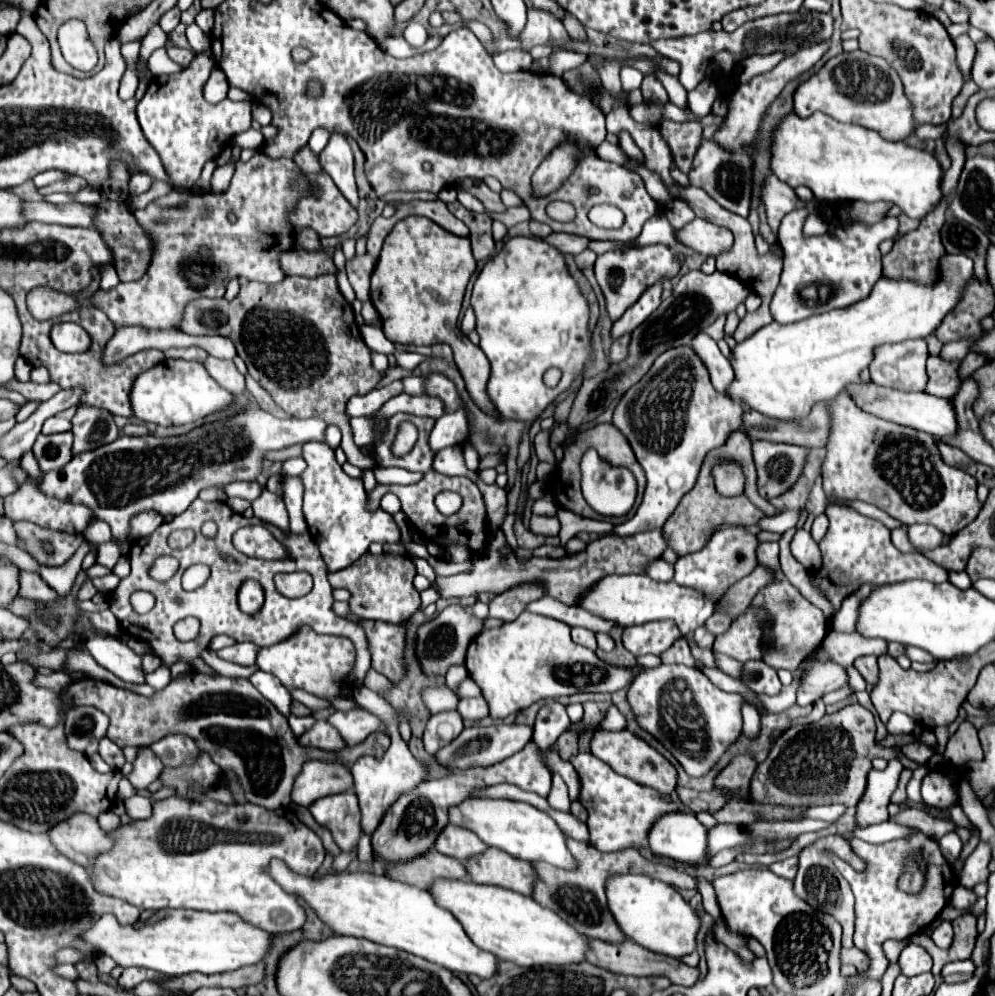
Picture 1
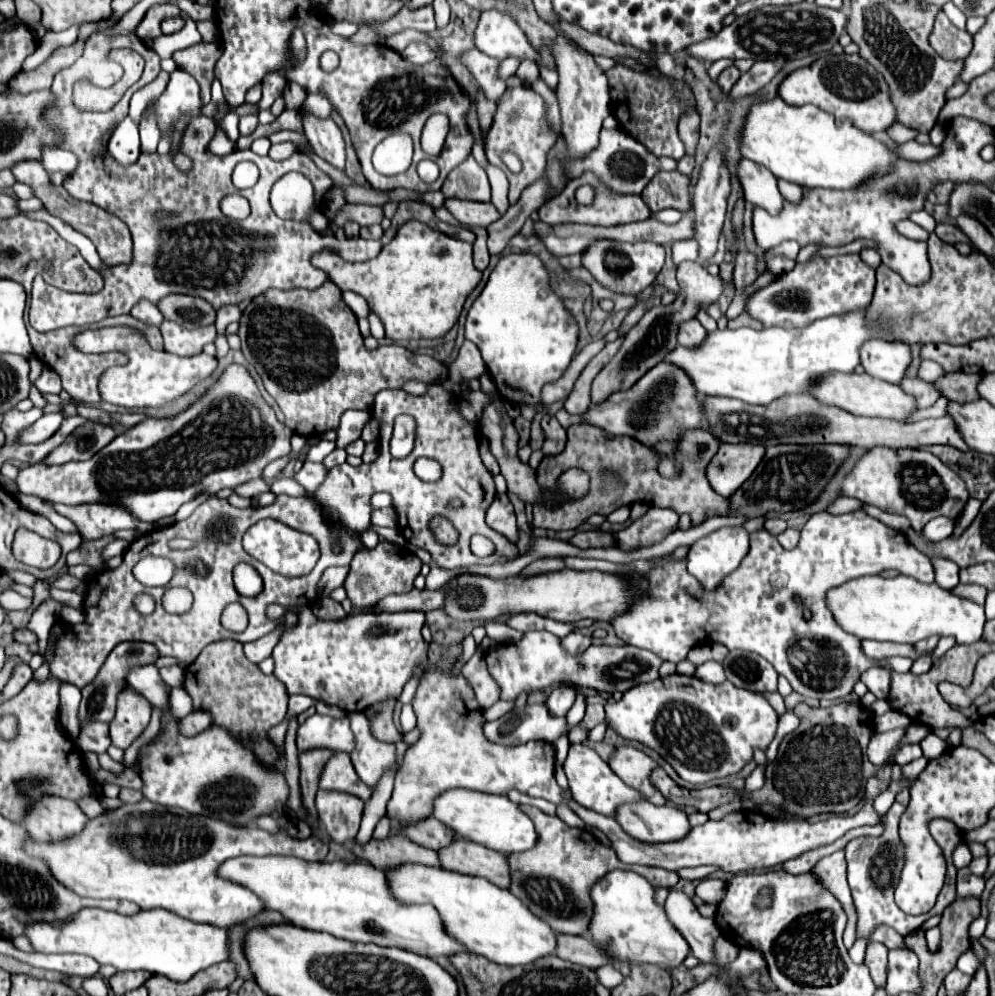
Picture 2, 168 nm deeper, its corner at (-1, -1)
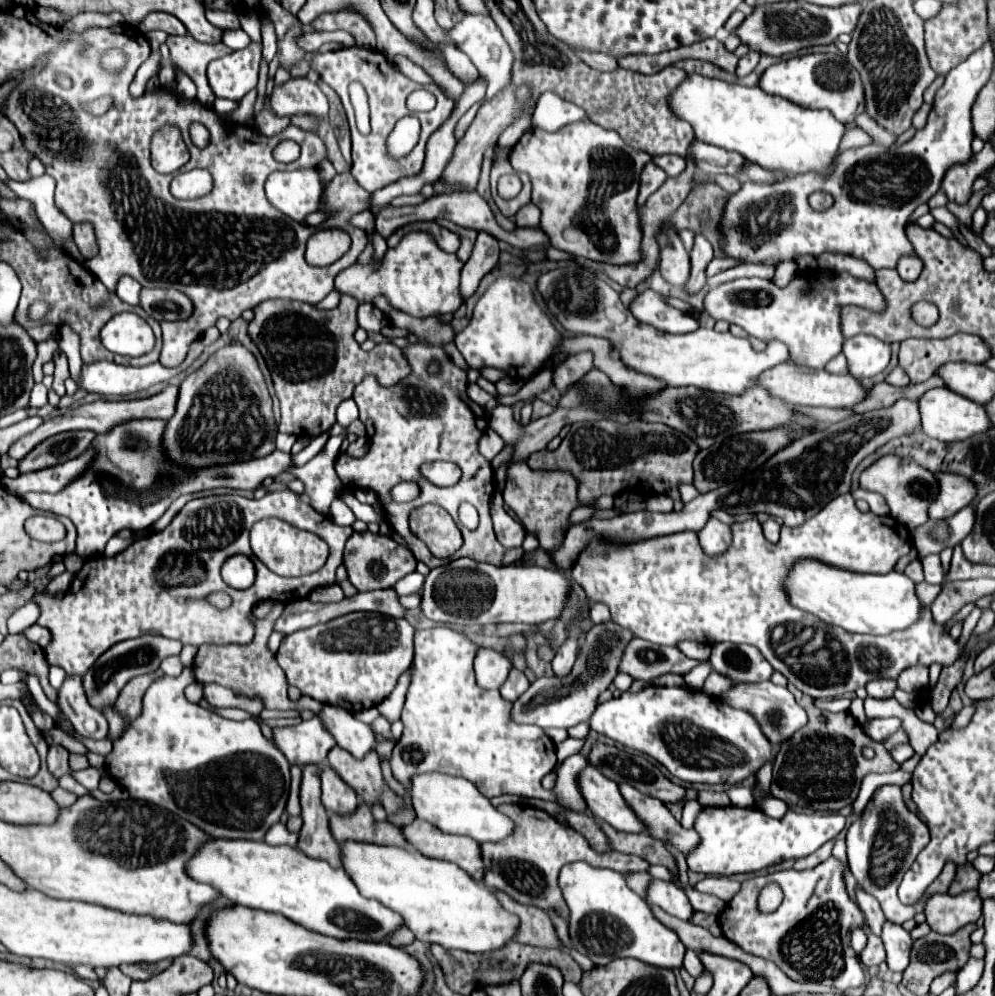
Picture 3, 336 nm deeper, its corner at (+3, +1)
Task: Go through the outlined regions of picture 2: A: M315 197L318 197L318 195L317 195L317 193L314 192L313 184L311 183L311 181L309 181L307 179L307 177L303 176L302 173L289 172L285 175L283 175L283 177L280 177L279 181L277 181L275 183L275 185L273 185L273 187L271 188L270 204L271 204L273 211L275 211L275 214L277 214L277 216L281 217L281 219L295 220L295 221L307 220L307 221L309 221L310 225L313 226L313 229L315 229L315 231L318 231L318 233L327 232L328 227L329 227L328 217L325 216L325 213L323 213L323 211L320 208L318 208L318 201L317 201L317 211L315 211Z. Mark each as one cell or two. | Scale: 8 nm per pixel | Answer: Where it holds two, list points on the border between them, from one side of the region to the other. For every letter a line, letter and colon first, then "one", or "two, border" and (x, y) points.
A: one

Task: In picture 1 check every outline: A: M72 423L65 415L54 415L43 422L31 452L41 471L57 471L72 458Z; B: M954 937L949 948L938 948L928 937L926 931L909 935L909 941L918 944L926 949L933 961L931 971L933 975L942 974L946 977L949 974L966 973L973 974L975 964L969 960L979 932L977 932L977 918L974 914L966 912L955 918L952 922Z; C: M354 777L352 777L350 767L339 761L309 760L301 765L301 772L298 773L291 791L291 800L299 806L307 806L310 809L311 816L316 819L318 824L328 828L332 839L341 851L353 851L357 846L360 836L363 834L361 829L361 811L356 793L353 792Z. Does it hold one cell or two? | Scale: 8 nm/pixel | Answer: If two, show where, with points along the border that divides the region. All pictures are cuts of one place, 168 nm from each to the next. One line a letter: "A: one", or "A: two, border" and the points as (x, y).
A: two, border (69, 432), (55, 433), (41, 433)
B: two, border (968, 959), (949, 961), (941, 968), (941, 973)
C: two, border (352, 792), (324, 795), (318, 797), (308, 806)

